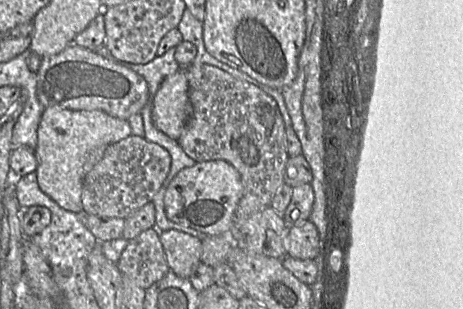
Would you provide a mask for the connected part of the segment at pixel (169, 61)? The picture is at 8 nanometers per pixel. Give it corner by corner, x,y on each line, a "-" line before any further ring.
175,48
157,55
152,61
144,64
125,64
134,72
142,76
148,83
151,97
158,90
161,82
169,75
177,72
181,67
174,56

